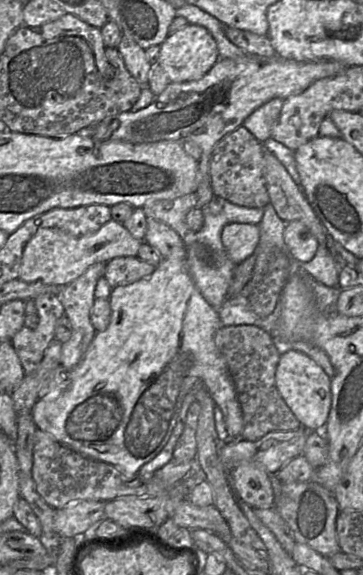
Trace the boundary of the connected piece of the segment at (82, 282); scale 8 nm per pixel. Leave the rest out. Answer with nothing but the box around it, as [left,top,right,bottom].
[58,262,105,371]

